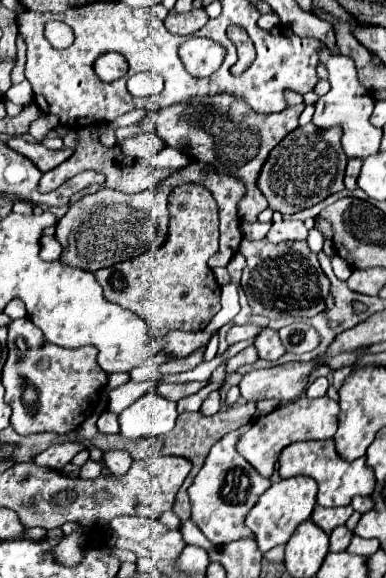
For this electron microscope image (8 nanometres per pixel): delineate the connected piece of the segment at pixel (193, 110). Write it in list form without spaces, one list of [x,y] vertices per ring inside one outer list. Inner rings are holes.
[[[196,96],[194,100],[184,100],[174,106],[162,108],[160,112],[148,112],[138,124],[118,128],[116,138],[122,140],[126,136],[136,136],[144,132],[152,132],[160,136],[166,146],[178,148],[182,154],[186,154],[192,160],[210,164],[212,168],[218,168],[218,172],[226,172],[226,176],[240,178],[242,184],[246,184],[246,196],[238,202],[238,214],[242,216],[242,222],[256,222],[258,212],[268,208],[266,198],[256,188],[256,178],[266,162],[270,150],[294,128],[298,128],[298,116],[302,114],[304,104],[290,106],[284,112],[278,114],[260,114],[252,108],[246,108],[242,100],[236,96]]]

